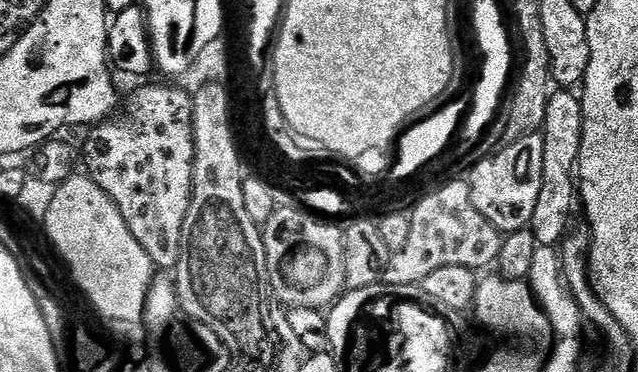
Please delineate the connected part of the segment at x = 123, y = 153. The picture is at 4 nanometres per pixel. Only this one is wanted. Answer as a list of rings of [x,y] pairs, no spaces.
[[[161,84],[165,85],[139,86],[126,101],[124,98],[125,114],[122,117],[117,115],[106,119],[88,130],[89,138],[85,141],[85,169],[88,177],[114,201],[131,234],[150,256],[154,266],[161,271],[173,271],[179,263],[183,219],[187,219],[187,207],[191,207],[193,190],[193,98],[180,84]]]

